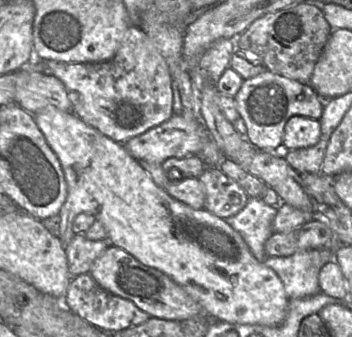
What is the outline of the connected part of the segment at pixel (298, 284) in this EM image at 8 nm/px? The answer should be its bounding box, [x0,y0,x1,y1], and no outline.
[263,247,335,299]

